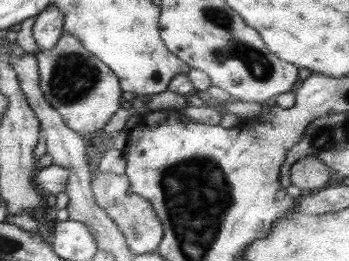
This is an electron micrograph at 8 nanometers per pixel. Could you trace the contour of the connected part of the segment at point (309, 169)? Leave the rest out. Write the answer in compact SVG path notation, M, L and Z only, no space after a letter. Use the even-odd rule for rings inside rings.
M300 157L290 167L290 185L300 190L309 189L317 191L330 179L330 170L316 157Z

